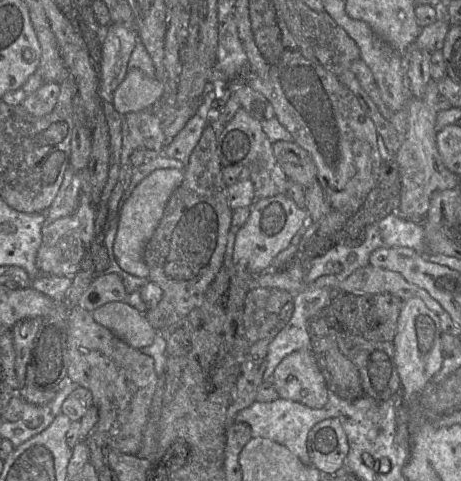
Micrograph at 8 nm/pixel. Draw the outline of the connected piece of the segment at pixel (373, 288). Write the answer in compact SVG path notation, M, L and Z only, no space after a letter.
M370 264L355 271L335 288L341 290L342 293L356 295L390 293L403 301L417 297L434 313L441 314L445 311L426 290L409 283L401 274Z

